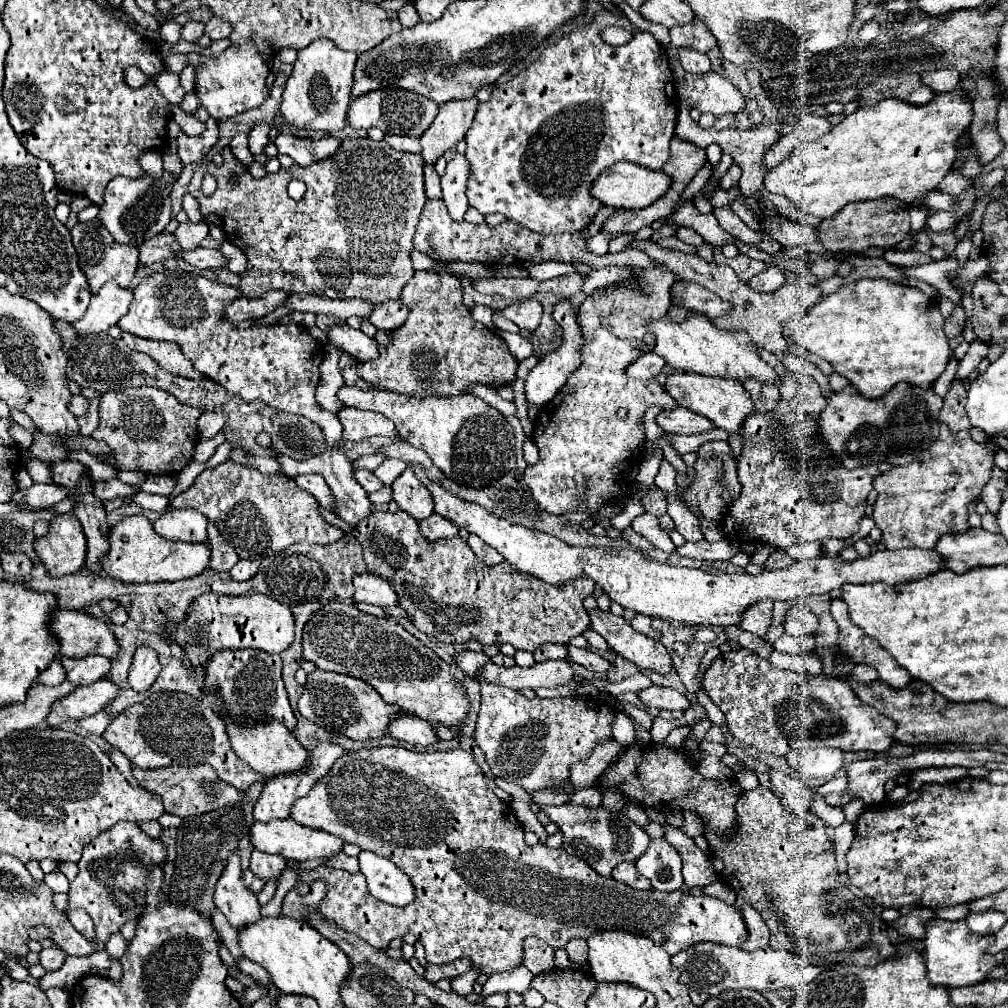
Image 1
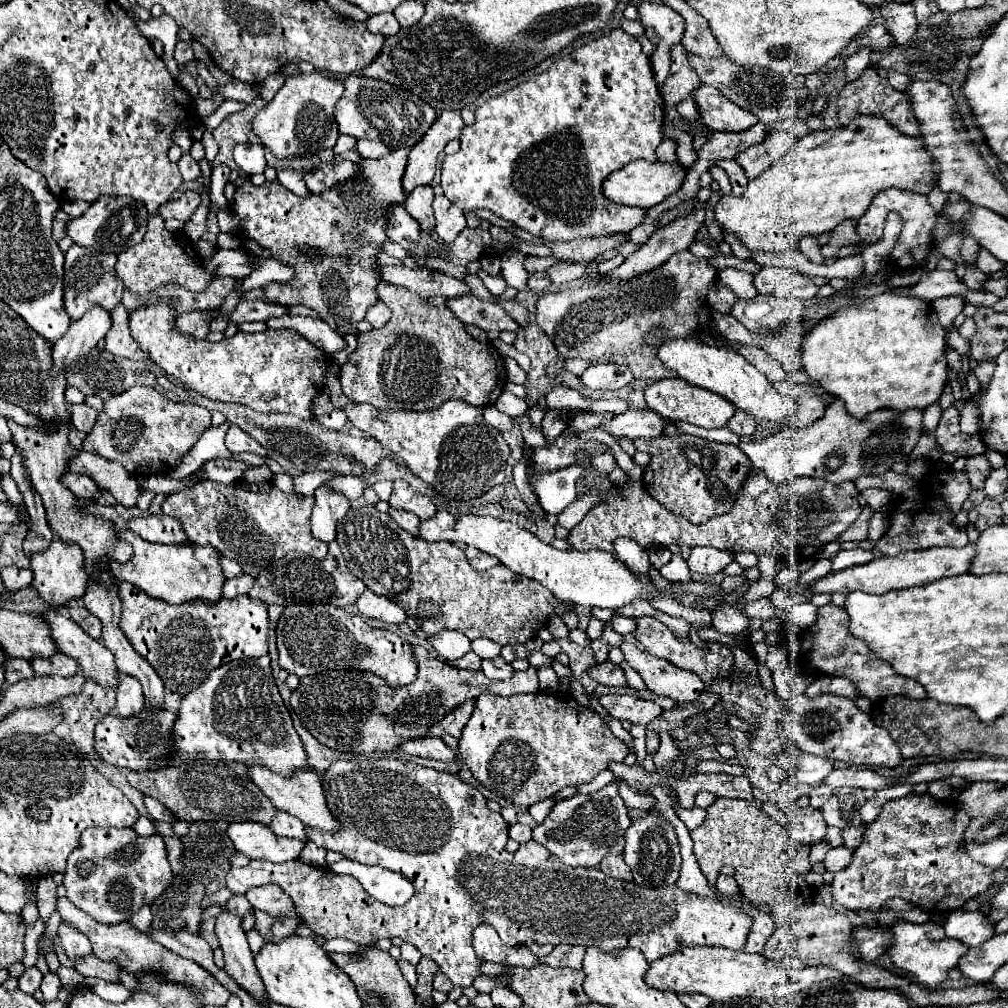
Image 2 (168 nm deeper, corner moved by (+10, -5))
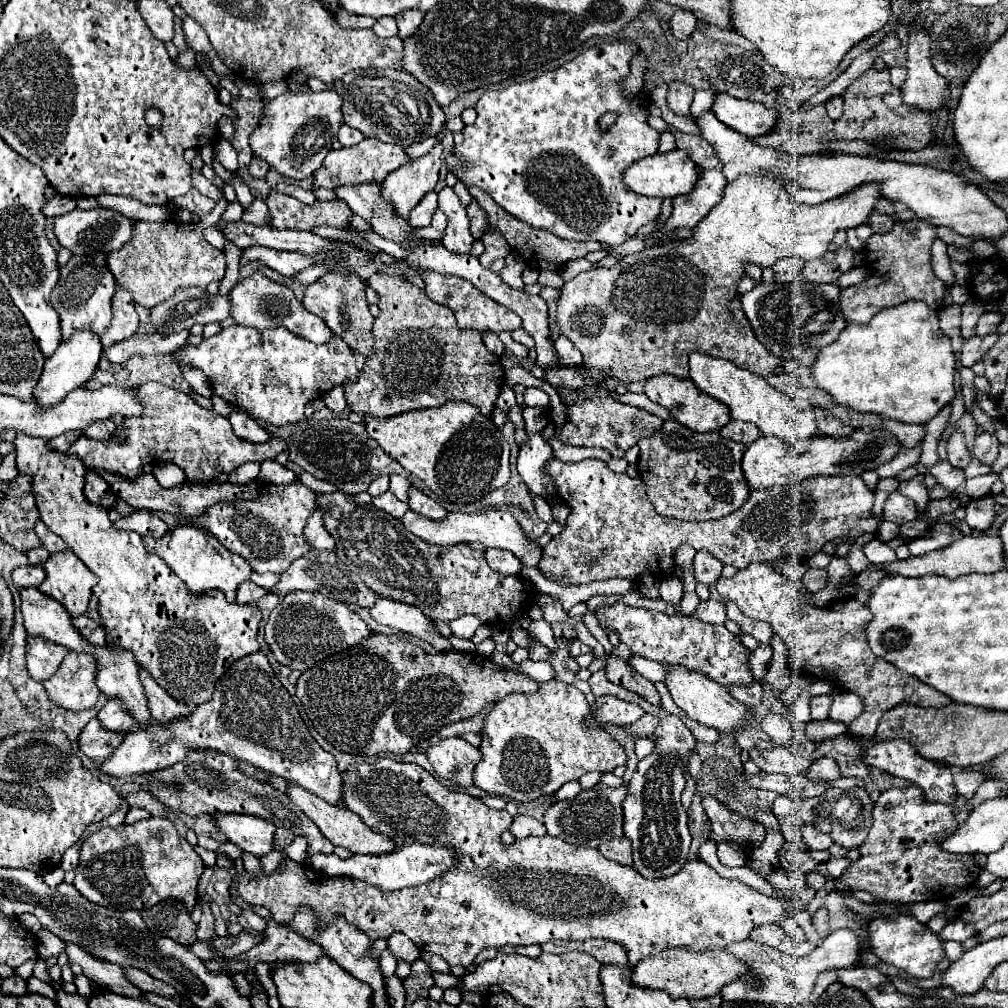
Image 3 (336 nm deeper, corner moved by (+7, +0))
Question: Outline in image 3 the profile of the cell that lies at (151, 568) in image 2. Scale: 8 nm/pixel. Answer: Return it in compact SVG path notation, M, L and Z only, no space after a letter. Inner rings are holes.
M191 524L177 526L175 530L169 530L159 540L145 538L143 542L145 542L147 550L151 550L159 558L163 558L171 566L171 570L195 594L201 594L201 592L205 592L209 588L219 588L229 602L235 602L239 584L245 582L245 580L249 580L249 576L253 572L245 558L241 558L239 554L227 550L219 540L215 540L215 536L211 536L211 532L205 532L199 526L191 526Z

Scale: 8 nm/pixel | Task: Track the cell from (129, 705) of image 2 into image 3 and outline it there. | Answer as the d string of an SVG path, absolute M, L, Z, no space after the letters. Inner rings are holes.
M107 700L107 704L99 710L97 718L101 722L101 728L109 732L133 732L137 728L131 716L127 716L127 712L123 712L123 708L115 704L115 700Z

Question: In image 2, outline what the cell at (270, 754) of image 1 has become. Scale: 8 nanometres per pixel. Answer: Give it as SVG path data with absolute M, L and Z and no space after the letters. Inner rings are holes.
M246 765L246 773L252 779L252 783L274 803L274 807L292 813L306 827L316 827L316 829L322 829L322 831L332 831L332 829L338 827L336 819L326 809L326 801L324 801L320 777L318 777L318 773L314 769L304 767L304 769L296 769L290 777L282 777L280 773L272 771L266 765Z

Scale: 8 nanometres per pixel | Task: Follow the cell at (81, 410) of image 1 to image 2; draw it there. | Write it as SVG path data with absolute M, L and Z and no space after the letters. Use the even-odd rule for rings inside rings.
M72 405L70 407L70 413L72 413L72 425L78 429L78 431L84 431L88 433L96 421L96 415L98 411L88 407L88 405Z

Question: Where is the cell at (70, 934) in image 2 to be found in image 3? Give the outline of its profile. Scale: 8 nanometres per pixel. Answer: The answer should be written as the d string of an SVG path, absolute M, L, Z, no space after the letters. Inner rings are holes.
M69 944L65 948L65 952L69 956L69 964L79 964L83 968L83 974L89 980L93 980L95 984L99 984L101 988L115 992L115 994L121 994L121 996L129 996L129 998L143 996L143 992L127 980L123 968L113 966L109 962L95 960L93 956L87 956L87 952L75 944Z

